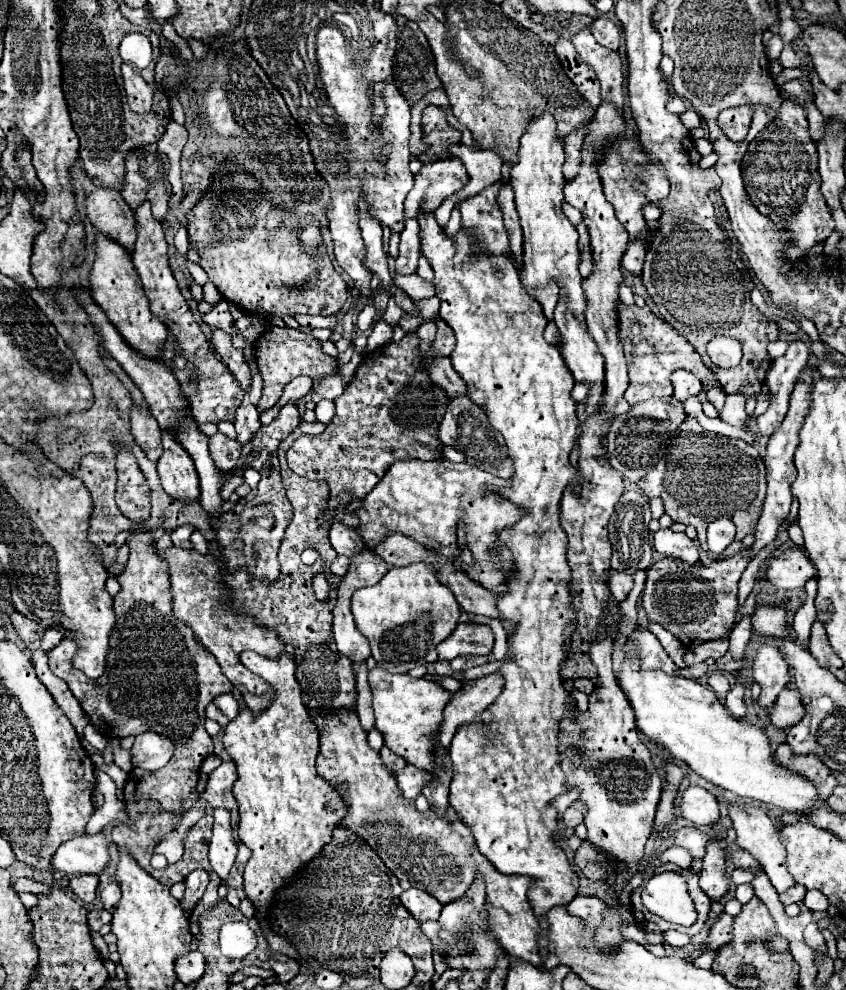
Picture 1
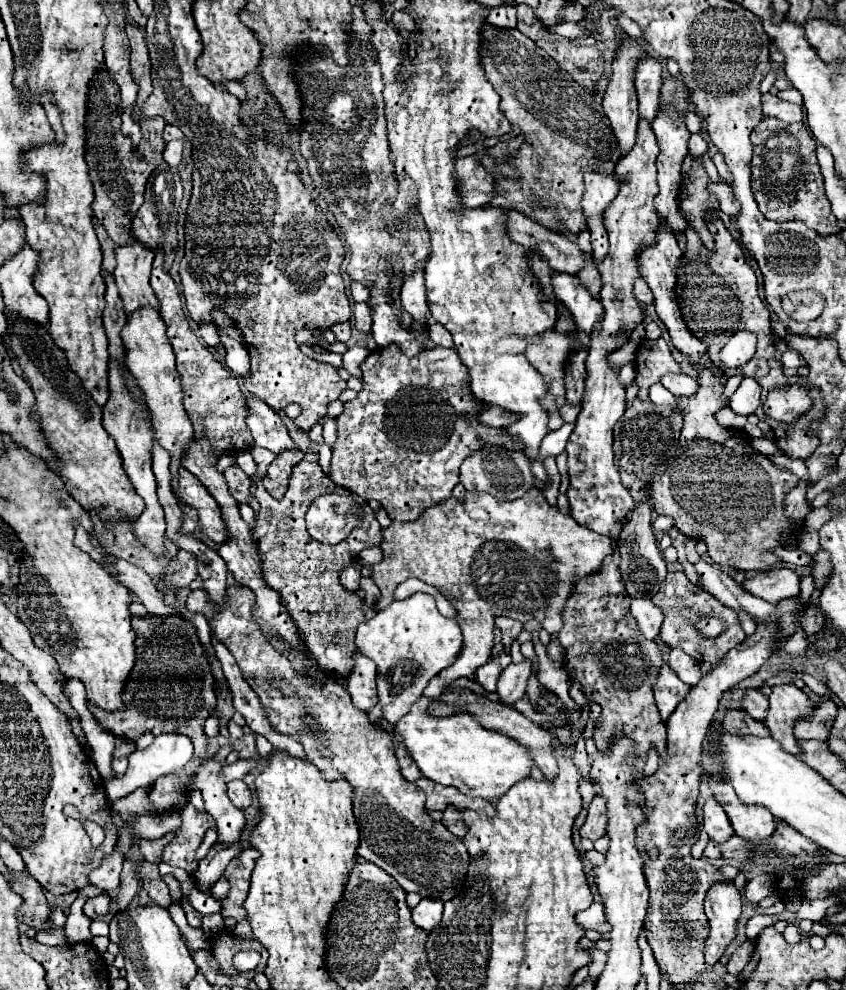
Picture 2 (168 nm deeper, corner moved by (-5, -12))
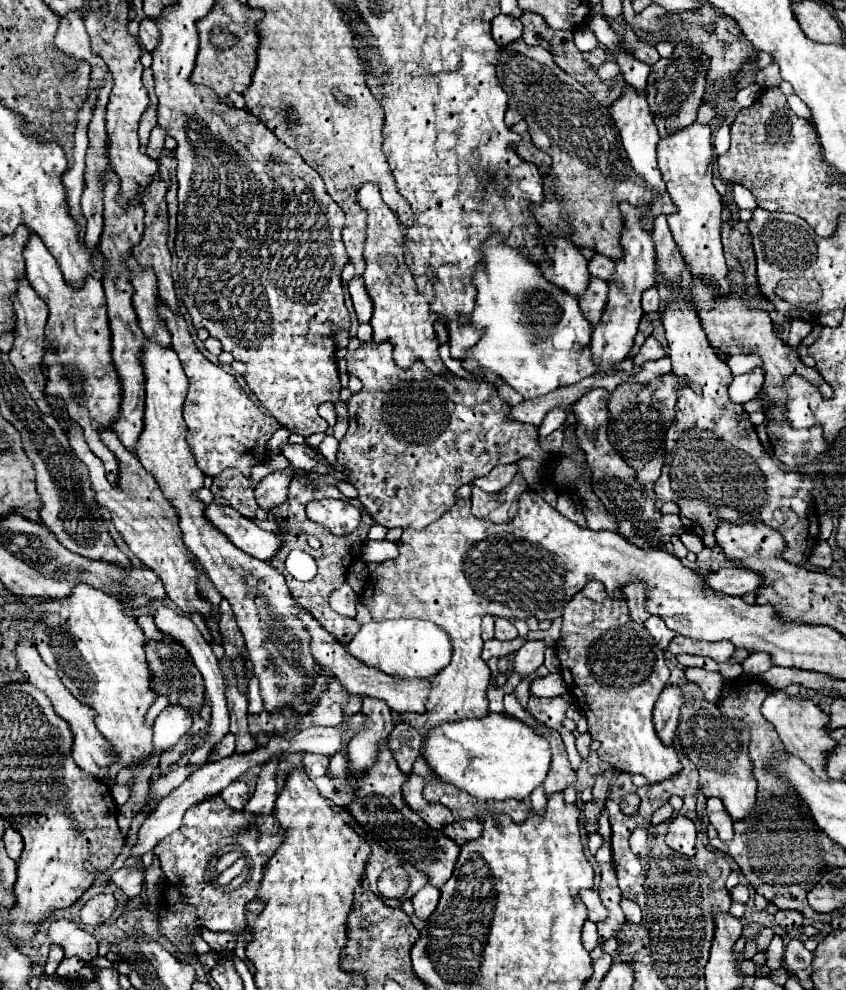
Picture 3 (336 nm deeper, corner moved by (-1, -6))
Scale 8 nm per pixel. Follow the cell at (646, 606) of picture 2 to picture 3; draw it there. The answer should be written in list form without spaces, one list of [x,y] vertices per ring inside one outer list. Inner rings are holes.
[[[651,616],[651,618],[645,622],[645,628],[647,628],[649,634],[655,638],[655,644],[657,644],[661,650],[667,650],[669,642],[677,636],[677,634],[673,634],[673,630],[669,630],[669,628],[665,626],[665,622],[663,622],[661,618],[655,618],[655,616]]]

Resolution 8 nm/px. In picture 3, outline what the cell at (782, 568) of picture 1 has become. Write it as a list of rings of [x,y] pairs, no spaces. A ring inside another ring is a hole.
[[[725,568],[705,576],[705,586],[721,596],[743,596],[747,592],[757,592],[761,576],[743,568]]]

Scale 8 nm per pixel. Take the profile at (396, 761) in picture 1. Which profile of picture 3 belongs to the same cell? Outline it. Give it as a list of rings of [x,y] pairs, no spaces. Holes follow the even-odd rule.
[[[397,724],[387,742],[393,758],[399,764],[399,770],[403,774],[409,774],[413,770],[415,758],[421,754],[421,734],[409,724]]]

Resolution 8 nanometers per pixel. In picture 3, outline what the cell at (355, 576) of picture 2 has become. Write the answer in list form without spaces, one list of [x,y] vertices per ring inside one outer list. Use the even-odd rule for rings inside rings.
[[[345,582],[339,590],[335,590],[333,594],[331,594],[331,600],[329,600],[329,604],[331,604],[331,608],[335,610],[335,612],[339,612],[341,616],[347,616],[347,618],[353,618],[355,616],[355,606],[357,606],[357,594],[351,590],[351,586]]]

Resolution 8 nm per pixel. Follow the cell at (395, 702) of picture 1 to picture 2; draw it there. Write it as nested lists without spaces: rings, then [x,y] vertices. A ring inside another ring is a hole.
[[[427,696],[417,698],[417,702],[413,702],[411,710],[393,724],[393,732],[403,740],[409,756],[415,760],[415,764],[419,766],[421,774],[437,784],[443,786],[455,786],[461,792],[469,794],[469,796],[481,796],[485,800],[493,800],[501,794],[505,794],[505,790],[509,790],[515,782],[519,782],[521,778],[529,776],[529,770],[533,766],[533,760],[529,758],[527,750],[523,746],[519,746],[515,740],[509,740],[503,734],[497,734],[493,730],[481,728],[471,714],[467,712],[455,712],[451,716],[431,716],[429,710],[435,706],[435,702]]]

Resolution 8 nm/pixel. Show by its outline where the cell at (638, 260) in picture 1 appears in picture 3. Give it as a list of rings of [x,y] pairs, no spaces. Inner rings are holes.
[[[649,288],[643,292],[643,298],[641,298],[641,306],[645,312],[657,312],[659,310],[659,294],[655,288]]]

